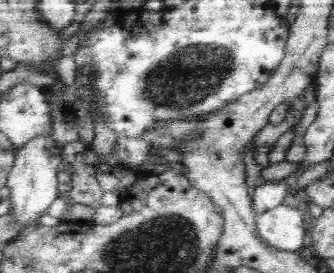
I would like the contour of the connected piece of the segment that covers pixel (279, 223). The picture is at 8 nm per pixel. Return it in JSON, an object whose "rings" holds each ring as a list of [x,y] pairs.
{"rings":[[[279,205],[255,215],[258,235],[272,247],[291,252],[304,252],[304,213],[301,207]]]}

